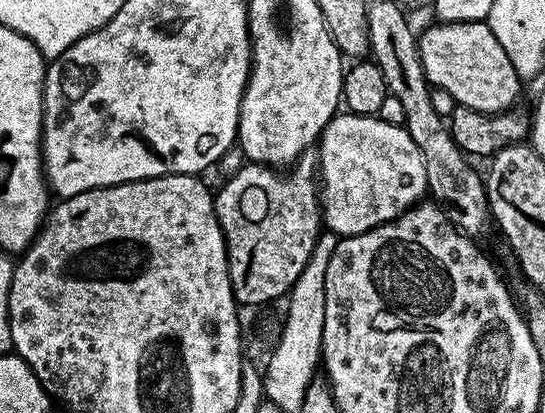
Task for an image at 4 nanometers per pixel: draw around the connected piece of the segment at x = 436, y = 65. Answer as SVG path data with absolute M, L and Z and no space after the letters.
M442 22L419 35L420 59L429 83L435 89L450 92L461 106L483 114L501 114L517 105L522 79L516 75L506 48L498 44L498 36L482 22Z

